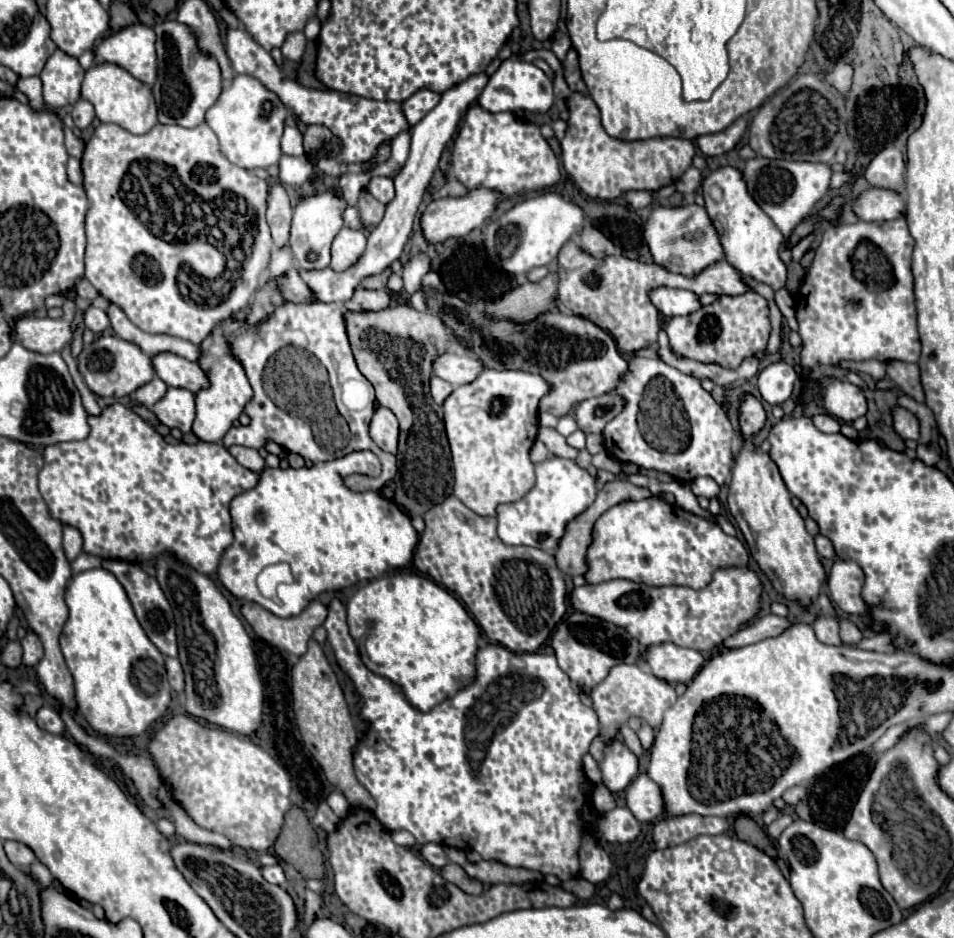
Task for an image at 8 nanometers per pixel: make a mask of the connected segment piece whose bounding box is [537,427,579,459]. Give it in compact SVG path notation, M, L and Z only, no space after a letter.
M541 427L537 439L545 443L545 447L549 449L551 455L555 455L555 457L565 457L565 459L577 459L577 453L579 453L579 451L573 449L571 445L567 445L565 437L559 435L555 429Z

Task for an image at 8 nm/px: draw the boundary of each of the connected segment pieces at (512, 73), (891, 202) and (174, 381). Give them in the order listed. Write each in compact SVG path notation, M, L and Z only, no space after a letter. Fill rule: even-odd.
M505 59L501 63L501 67L489 77L489 83L485 85L485 89L477 101L489 113L515 111L515 109L525 109L525 111L533 111L533 113L547 113L555 105L553 81L533 63Z
M867 189L853 201L861 221L893 221L905 213L905 197L891 189Z
M161 353L153 357L153 367L157 377L161 377L169 387L189 389L191 393L209 387L209 377L205 375L205 371L201 371L197 363L181 359L173 353Z

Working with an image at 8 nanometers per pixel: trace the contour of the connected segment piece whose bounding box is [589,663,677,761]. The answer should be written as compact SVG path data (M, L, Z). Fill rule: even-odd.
M617 665L611 669L611 673L607 675L605 681L601 681L593 693L591 693L591 699L593 699L593 709L595 713L599 715L599 723L601 723L601 735L595 737L595 741L591 743L591 749L589 753L599 761L603 757L603 747L607 741L611 741L619 727L629 719L629 717L639 717L643 719L645 723L649 723L653 729L657 729L663 721L663 715L669 707L673 707L673 703L677 701L677 693L675 689L663 681L663 679L657 679L653 673L649 673L647 669L639 667L639 665Z

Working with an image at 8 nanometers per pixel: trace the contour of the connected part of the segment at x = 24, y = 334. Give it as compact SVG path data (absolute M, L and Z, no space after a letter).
M67 313L59 319L51 317L21 317L15 325L15 335L17 339L29 349L37 353L53 353L53 351L63 351L67 345L71 345L73 339L73 313Z

